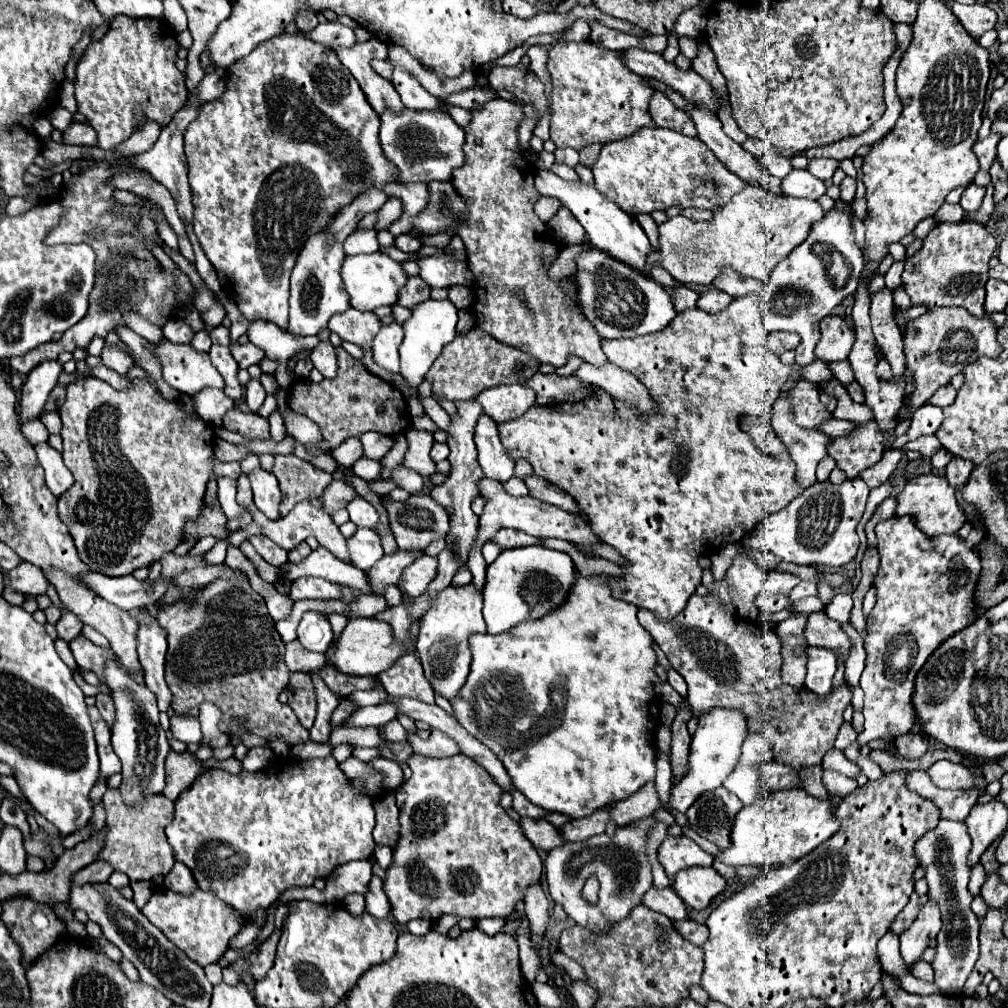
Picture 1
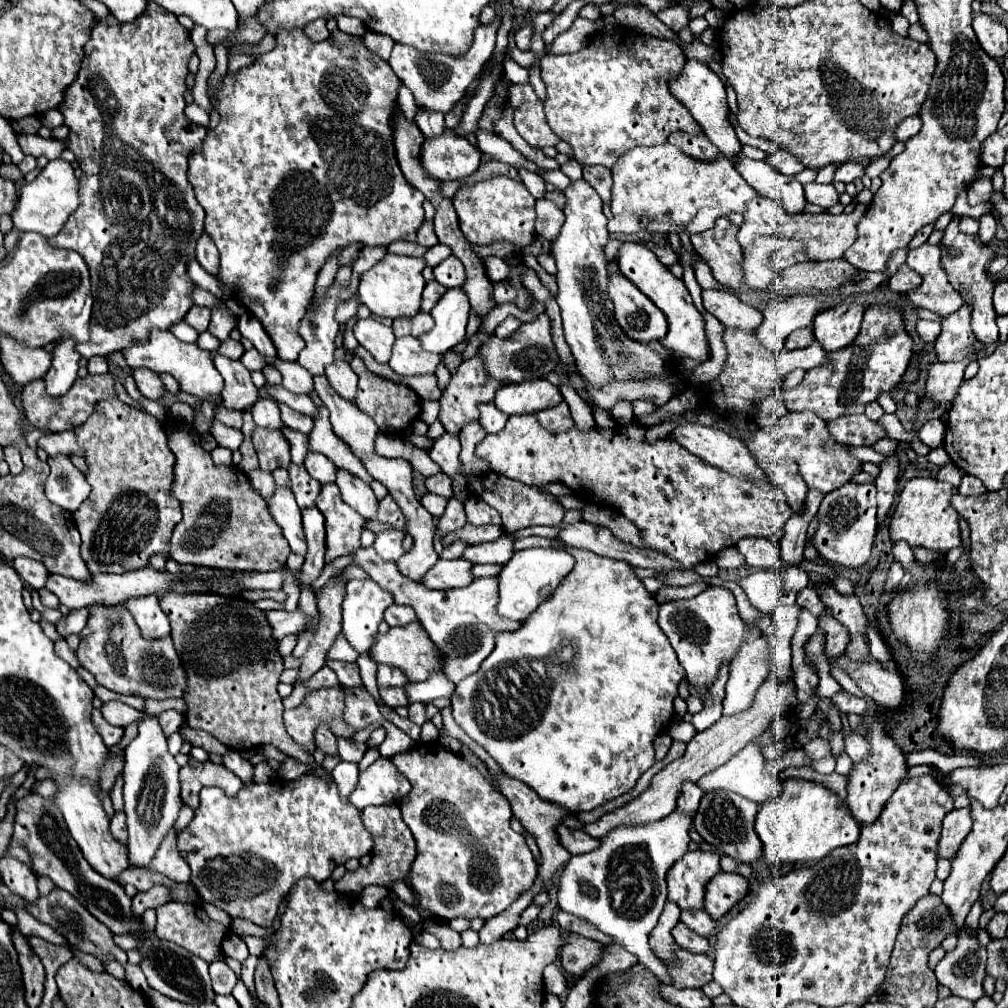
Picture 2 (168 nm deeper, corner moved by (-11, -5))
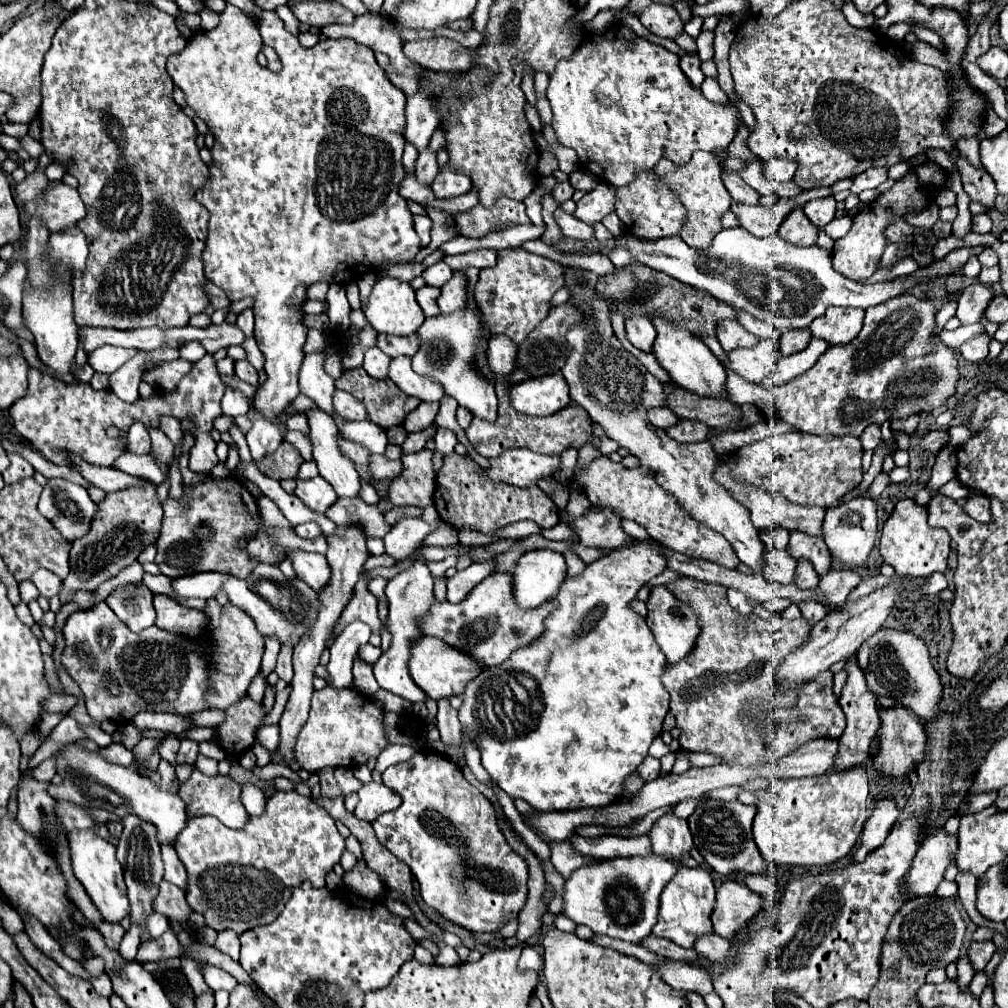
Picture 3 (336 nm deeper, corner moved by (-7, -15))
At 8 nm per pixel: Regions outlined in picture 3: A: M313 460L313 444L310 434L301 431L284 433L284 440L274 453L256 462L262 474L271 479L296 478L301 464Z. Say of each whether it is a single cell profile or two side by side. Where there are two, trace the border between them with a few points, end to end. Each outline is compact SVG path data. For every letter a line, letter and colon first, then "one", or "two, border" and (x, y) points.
A: two, border (283, 440), (286, 440), (304, 461)

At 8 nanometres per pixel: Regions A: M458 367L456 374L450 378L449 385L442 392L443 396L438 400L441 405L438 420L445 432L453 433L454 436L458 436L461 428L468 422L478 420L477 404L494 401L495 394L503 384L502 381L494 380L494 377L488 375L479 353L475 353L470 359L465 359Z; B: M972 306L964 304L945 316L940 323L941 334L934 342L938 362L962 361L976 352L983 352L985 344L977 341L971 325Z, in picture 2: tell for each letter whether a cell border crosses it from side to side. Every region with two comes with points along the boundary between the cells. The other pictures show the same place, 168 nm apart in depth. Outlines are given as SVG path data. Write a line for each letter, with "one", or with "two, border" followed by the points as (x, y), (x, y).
A: one
B: one

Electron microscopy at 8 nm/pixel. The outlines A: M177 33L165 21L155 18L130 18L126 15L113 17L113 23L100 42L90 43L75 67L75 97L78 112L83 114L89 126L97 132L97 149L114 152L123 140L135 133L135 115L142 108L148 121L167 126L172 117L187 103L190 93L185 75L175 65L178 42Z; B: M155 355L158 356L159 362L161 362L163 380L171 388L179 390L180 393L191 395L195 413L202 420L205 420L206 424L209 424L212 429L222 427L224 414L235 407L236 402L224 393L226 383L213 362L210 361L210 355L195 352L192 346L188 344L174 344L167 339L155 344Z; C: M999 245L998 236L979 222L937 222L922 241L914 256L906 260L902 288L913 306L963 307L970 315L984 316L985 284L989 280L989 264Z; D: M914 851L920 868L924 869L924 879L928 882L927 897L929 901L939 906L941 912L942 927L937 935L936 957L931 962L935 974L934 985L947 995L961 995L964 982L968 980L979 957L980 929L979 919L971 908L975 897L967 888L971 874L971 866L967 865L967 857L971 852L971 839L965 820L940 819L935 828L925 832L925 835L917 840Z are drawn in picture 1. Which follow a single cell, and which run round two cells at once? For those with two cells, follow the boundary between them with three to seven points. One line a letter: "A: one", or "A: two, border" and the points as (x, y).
A: one
B: two, border (223, 391), (220, 388), (209, 386), (191, 395)
C: one
D: one

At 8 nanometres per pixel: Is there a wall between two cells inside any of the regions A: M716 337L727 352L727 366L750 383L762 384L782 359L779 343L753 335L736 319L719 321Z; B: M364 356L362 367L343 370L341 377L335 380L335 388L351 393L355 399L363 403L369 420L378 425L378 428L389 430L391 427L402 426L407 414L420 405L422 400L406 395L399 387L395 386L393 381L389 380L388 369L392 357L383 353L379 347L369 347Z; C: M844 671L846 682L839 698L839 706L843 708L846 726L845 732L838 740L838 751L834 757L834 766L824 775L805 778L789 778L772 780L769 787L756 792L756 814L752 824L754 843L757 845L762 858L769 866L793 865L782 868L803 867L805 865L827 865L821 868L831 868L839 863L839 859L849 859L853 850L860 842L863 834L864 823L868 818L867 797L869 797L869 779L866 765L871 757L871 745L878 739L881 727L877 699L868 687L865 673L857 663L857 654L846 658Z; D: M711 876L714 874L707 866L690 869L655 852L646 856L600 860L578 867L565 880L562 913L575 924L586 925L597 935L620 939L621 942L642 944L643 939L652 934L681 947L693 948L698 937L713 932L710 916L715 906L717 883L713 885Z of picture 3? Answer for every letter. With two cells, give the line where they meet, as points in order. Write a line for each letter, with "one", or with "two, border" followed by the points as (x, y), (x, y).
A: two, border (760, 338), (752, 346), (740, 347), (727, 352)
B: two, border (362, 368), (375, 378), (387, 378)
C: two, border (865, 767), (859, 765), (847, 771), (831, 770)
D: two, border (680, 865), (662, 889), (658, 916), (652, 927), (652, 933)

